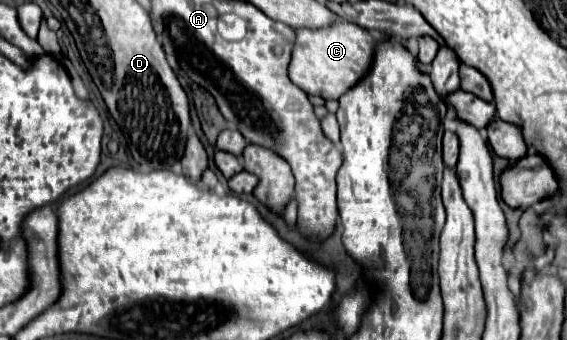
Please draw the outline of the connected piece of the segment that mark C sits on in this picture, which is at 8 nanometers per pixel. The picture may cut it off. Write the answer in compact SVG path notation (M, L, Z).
M339 21L327 29L297 29L297 41L289 65L291 81L301 87L307 95L319 95L323 99L339 99L341 93L349 91L353 83L361 81L363 73L373 63L373 49L377 41L367 29L359 25Z

